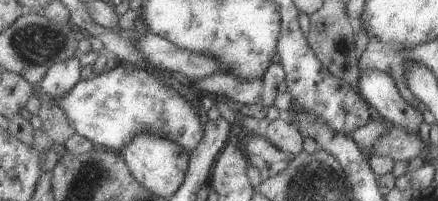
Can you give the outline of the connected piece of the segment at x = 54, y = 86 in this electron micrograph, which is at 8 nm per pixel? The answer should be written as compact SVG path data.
M78 55L70 60L55 64L40 82L40 89L49 97L60 101L80 81L79 74L82 67L78 63Z

